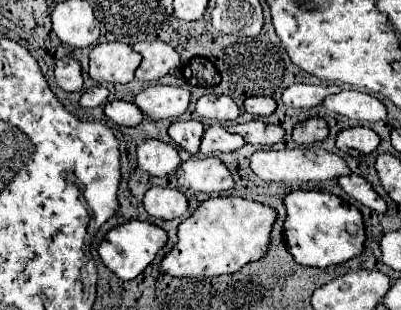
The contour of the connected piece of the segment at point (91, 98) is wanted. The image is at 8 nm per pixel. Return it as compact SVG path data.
M104 85L98 87L90 87L88 91L84 91L84 95L80 97L80 105L82 107L100 107L104 105L108 99L108 89Z

